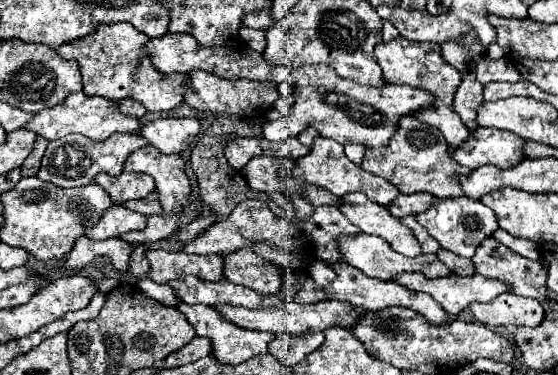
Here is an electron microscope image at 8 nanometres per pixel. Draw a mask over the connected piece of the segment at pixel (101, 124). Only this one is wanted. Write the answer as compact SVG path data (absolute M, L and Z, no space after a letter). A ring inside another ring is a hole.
M78 91L78 93L70 93L64 103L54 105L50 109L40 111L38 115L34 115L34 119L30 123L26 123L24 129L34 131L36 135L44 137L46 141L62 139L64 135L70 135L70 133L86 135L92 141L104 141L104 139L108 139L114 133L136 133L140 129L140 121L136 117L120 113L118 111L118 103L112 101L112 99L88 97L82 91Z

